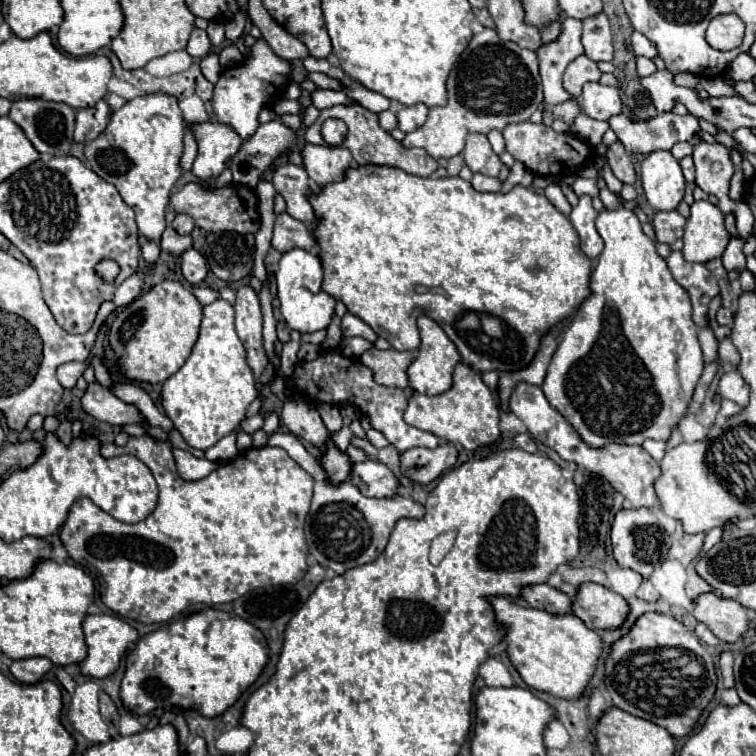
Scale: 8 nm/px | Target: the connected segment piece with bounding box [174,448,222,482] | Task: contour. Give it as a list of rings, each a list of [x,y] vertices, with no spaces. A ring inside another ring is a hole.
[[[174,448],[174,458],[176,458],[176,466],[178,466],[178,474],[182,480],[188,480],[188,482],[196,482],[196,480],[202,480],[206,478],[212,470],[221,466],[221,462],[210,462],[206,458],[194,458],[192,454],[184,452],[184,450],[178,450]]]

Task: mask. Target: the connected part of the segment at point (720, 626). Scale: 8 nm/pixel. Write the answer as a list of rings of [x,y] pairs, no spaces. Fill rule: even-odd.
[[[710,592],[698,596],[694,604],[694,618],[706,624],[722,642],[734,644],[750,628],[746,608],[736,600],[724,600],[722,596]]]

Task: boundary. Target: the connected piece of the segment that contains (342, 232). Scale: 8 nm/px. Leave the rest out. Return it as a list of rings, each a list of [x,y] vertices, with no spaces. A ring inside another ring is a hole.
[[[360,166],[360,168],[350,168],[346,172],[346,178],[340,182],[332,182],[320,192],[312,196],[312,206],[316,216],[320,218],[314,236],[320,244],[320,260],[324,266],[324,290],[334,296],[336,300],[342,300],[346,308],[362,318],[372,330],[376,330],[378,336],[386,338],[396,350],[416,350],[418,348],[418,326],[416,320],[418,316],[428,316],[434,322],[440,324],[440,328],[448,334],[448,338],[456,344],[462,362],[474,368],[476,372],[518,372],[530,366],[534,356],[540,350],[540,340],[548,334],[548,330],[564,320],[568,320],[580,306],[582,302],[590,296],[590,274],[592,274],[592,260],[582,254],[580,250],[580,236],[570,224],[570,220],[560,214],[542,194],[536,194],[532,188],[524,186],[514,186],[508,194],[502,192],[476,192],[470,182],[462,178],[420,178],[406,174],[398,168],[380,168],[380,166]],[[492,316],[498,318],[504,326],[504,336],[506,338],[490,338],[486,330],[482,328],[482,318]]]

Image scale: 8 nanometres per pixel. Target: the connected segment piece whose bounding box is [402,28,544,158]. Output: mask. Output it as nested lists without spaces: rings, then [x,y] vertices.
[[[484,28],[480,34],[476,34],[470,40],[468,48],[462,52],[458,64],[448,76],[448,104],[430,108],[428,120],[424,122],[424,126],[420,126],[414,132],[408,132],[402,140],[402,146],[424,148],[432,158],[452,158],[462,152],[466,134],[470,132],[488,134],[490,130],[502,130],[504,126],[512,122],[524,122],[532,116],[534,110],[540,108],[542,102],[544,102],[544,96],[542,96],[542,82],[538,74],[536,52],[520,48],[518,44],[512,44],[512,42],[504,42],[496,34],[496,30]]]

